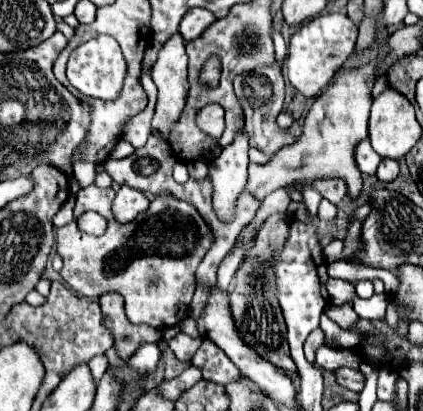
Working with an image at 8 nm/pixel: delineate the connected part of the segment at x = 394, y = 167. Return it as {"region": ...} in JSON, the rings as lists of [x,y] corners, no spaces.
{"region":[[[383,158],[379,168],[377,168],[377,178],[383,180],[383,182],[391,182],[395,180],[399,174],[399,164],[397,160],[391,160],[391,158]]]}

